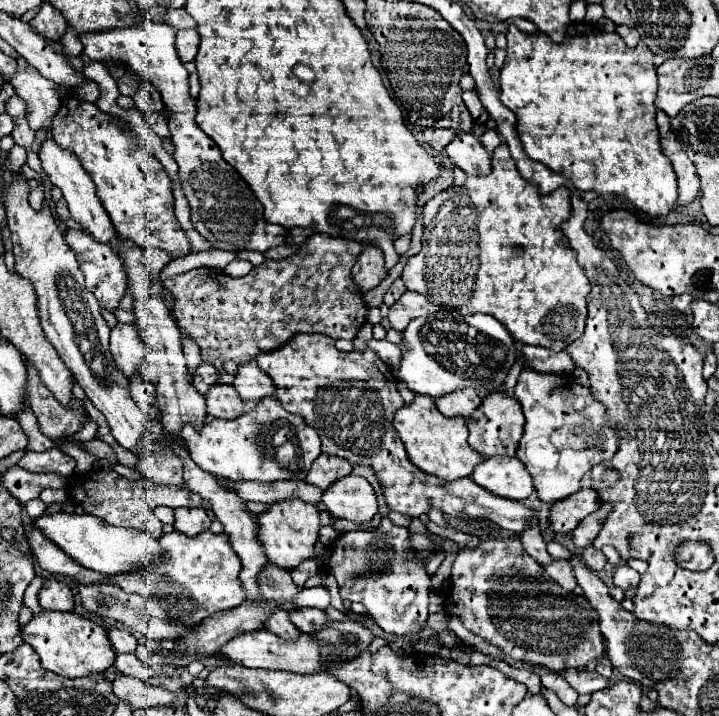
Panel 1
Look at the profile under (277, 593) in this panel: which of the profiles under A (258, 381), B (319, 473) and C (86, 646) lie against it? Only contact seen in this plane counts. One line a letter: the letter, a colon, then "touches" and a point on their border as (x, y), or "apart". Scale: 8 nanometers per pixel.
A: apart
B: apart
C: apart

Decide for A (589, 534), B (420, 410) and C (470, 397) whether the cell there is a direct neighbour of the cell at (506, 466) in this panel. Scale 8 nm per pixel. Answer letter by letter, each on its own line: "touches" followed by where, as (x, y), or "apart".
A: apart
B: touches (476, 465)
C: apart

